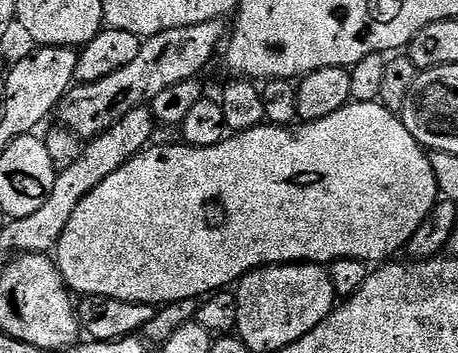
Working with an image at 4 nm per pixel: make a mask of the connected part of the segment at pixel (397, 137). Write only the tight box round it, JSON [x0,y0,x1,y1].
[56,102,440,306]

